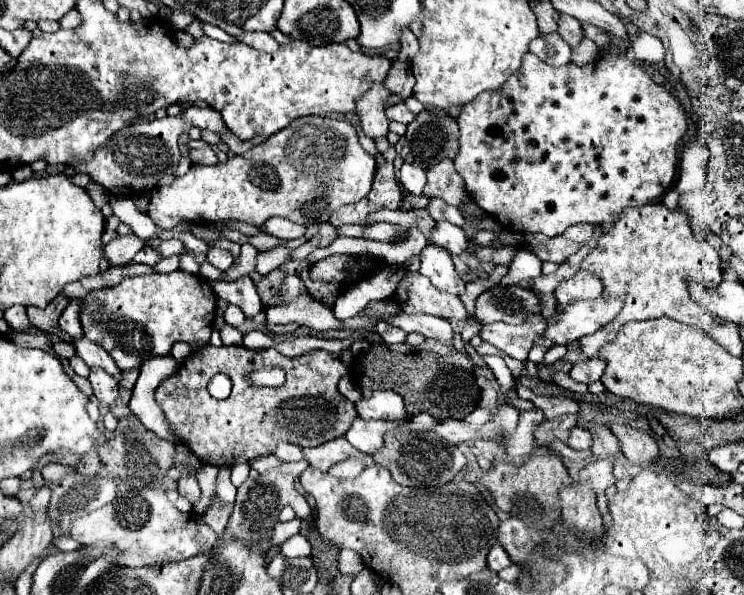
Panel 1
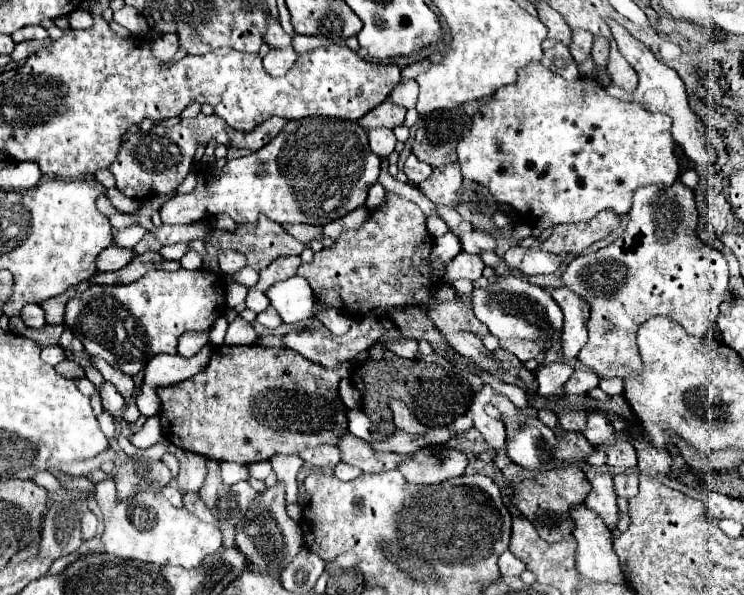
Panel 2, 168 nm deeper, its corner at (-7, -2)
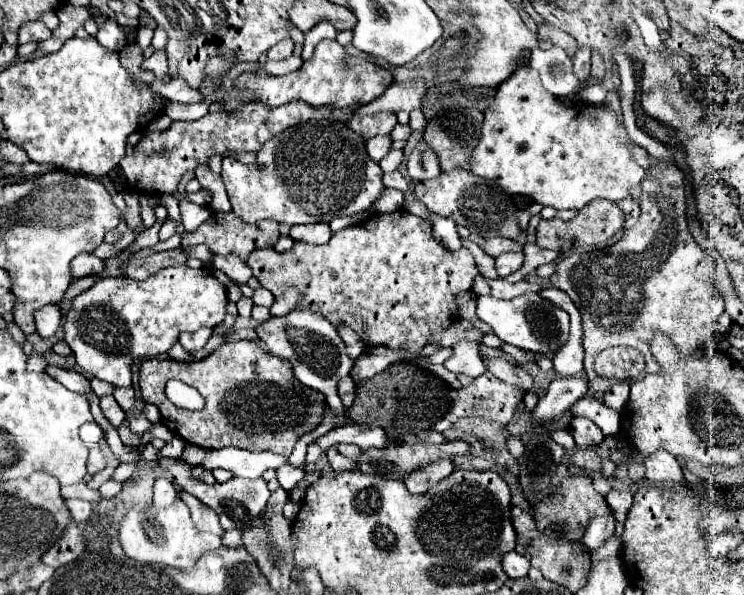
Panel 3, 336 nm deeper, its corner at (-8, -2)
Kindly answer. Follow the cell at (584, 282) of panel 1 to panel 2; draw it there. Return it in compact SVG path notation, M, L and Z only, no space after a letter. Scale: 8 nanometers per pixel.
M554 288L550 296L556 300L556 304L564 312L562 354L564 354L566 362L574 362L580 348L588 340L586 322L588 322L588 316L590 316L590 308L584 302L584 298L580 298L578 294L574 294L574 292L566 290L566 288Z

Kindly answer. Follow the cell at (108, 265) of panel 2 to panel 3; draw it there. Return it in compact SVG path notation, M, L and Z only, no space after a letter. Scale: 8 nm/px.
M79 254L73 262L71 262L71 272L75 274L75 278L83 278L83 276L95 276L99 272L105 270L105 260L97 258L95 254Z

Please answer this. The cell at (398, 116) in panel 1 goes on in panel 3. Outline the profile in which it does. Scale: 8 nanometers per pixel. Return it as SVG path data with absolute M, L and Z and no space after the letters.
M375 112L369 116L353 116L349 120L351 130L355 130L365 140L377 134L391 134L395 124L397 124L397 116L393 112Z

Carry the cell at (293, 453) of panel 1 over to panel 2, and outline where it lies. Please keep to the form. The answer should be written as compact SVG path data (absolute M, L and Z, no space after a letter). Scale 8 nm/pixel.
M316 446L316 448L306 448L300 454L300 458L320 468L334 468L340 462L340 450L338 446Z

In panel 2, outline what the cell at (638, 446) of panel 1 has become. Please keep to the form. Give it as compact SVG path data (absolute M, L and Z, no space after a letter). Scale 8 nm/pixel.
M648 446L638 452L638 470L644 474L650 474L650 476L668 474L670 464L672 464L672 458L668 450L658 450L658 448Z

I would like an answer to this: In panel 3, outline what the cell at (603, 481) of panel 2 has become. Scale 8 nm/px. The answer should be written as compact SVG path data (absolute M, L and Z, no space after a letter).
M613 510L607 514L607 516L595 516L587 530L585 530L585 536L583 536L583 544L593 552L597 550L611 534L615 532L615 516L613 516Z

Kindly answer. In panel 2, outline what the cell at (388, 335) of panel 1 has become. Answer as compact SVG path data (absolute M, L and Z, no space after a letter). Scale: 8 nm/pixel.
M312 318L308 328L300 330L300 332L298 332L298 330L292 330L292 332L284 334L284 336L282 336L282 342L284 342L286 348L298 352L302 358L308 358L310 362L320 364L320 366L324 366L324 368L334 368L334 366L338 366L338 364L342 364L342 362L352 360L356 354L368 350L368 348L380 338L382 332L384 332L384 326L382 326L380 322L376 322L374 318L362 318L362 320L356 320L346 334L336 336L336 334L332 334L320 320Z

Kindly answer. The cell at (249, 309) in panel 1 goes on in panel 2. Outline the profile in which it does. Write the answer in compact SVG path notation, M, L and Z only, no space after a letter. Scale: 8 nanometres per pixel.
M250 290L248 292L248 296L246 296L246 308L254 310L258 314L258 312L266 310L268 306L270 306L270 300L266 298L264 292L260 292L260 290Z

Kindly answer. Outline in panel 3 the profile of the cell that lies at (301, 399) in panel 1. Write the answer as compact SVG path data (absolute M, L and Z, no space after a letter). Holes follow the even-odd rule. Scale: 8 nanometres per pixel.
M225 342L213 354L193 364L157 358L145 360L139 370L139 386L143 400L157 404L163 424L175 436L207 450L233 446L251 452L269 450L287 458L295 442L315 430L325 416L325 394L297 382L291 362L267 354L255 342ZM173 378L201 392L205 398L203 412L189 412L169 404L165 382ZM247 386L253 386L253 390L245 390Z

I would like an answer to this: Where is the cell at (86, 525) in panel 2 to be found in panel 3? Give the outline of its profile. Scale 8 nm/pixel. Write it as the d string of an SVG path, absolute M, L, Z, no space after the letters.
M65 500L69 512L71 512L71 518L75 522L87 522L89 516L91 516L91 504L87 500Z

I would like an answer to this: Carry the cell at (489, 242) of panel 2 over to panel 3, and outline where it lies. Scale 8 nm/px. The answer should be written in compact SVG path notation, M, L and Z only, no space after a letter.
M489 238L485 242L479 244L483 252L487 252L489 256L497 258L503 252L515 252L515 250L523 250L523 246L515 240L507 240L507 238Z

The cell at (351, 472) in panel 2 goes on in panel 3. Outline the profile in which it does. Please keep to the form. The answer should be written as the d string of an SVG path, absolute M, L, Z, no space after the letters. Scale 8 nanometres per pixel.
M329 448L329 450L327 450L327 458L329 458L329 464L333 466L335 472L345 472L345 470L357 468L357 462L355 462L355 460L341 456L335 448Z

